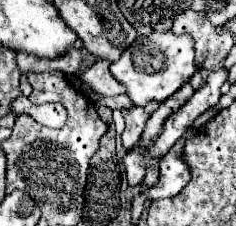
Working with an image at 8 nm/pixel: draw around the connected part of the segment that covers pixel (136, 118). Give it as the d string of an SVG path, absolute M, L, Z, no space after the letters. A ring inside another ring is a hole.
M150 101L150 103L144 105L144 107L122 109L122 117L124 117L124 121L126 121L126 129L124 129L124 133L122 133L122 143L124 143L126 149L132 149L132 147L138 143L138 139L140 139L140 135L142 135L142 131L144 131L146 121L148 121L148 117L156 111L156 107L158 107L158 103L156 103L156 101Z

